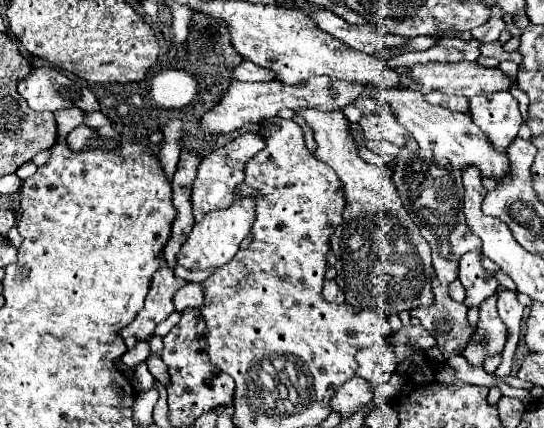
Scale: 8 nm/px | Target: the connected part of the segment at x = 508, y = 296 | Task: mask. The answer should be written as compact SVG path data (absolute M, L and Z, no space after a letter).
M501 291L499 293L499 301L497 301L497 309L499 309L499 317L503 319L503 323L507 325L509 337L503 349L503 361L499 365L499 369L495 371L497 377L507 377L511 375L511 365L513 365L513 355L515 355L515 347L519 341L519 325L523 319L523 305L517 301L515 291Z

